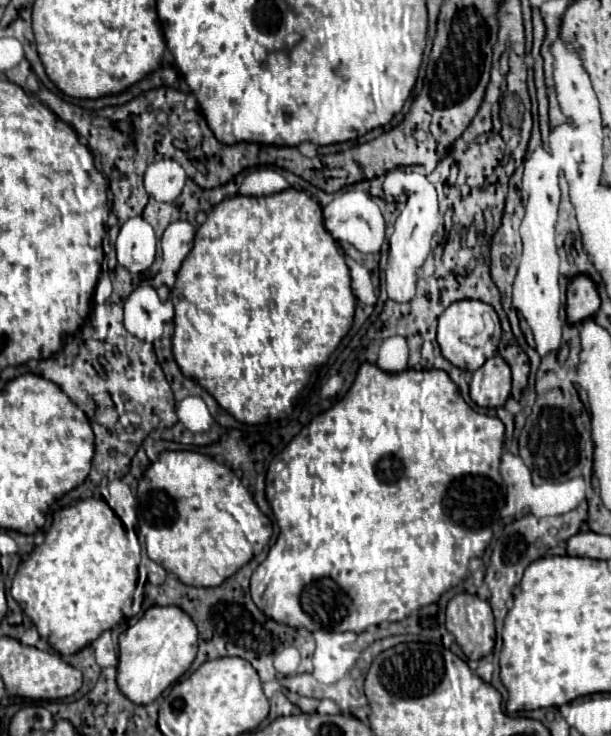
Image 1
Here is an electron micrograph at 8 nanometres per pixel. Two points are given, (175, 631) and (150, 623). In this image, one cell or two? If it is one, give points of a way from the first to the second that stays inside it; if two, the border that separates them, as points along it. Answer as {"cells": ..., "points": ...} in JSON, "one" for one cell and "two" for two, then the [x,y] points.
{"cells":"one","points":[[162,628]]}

